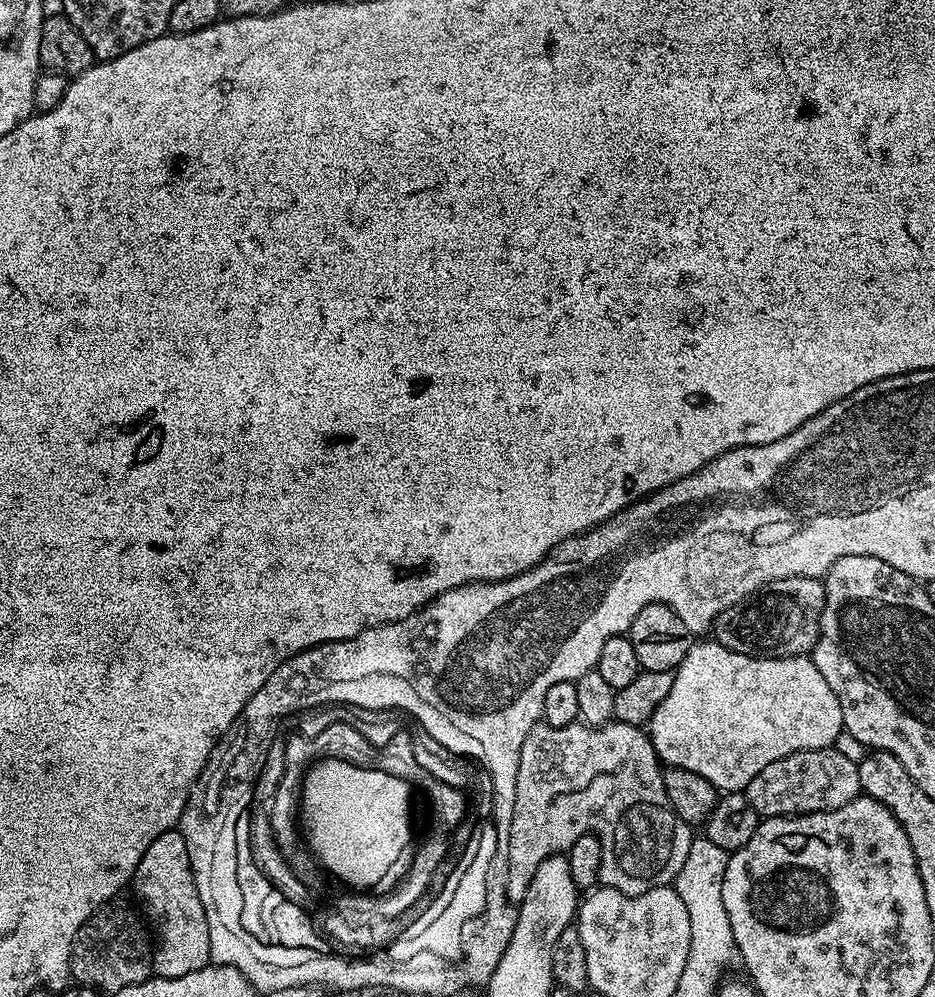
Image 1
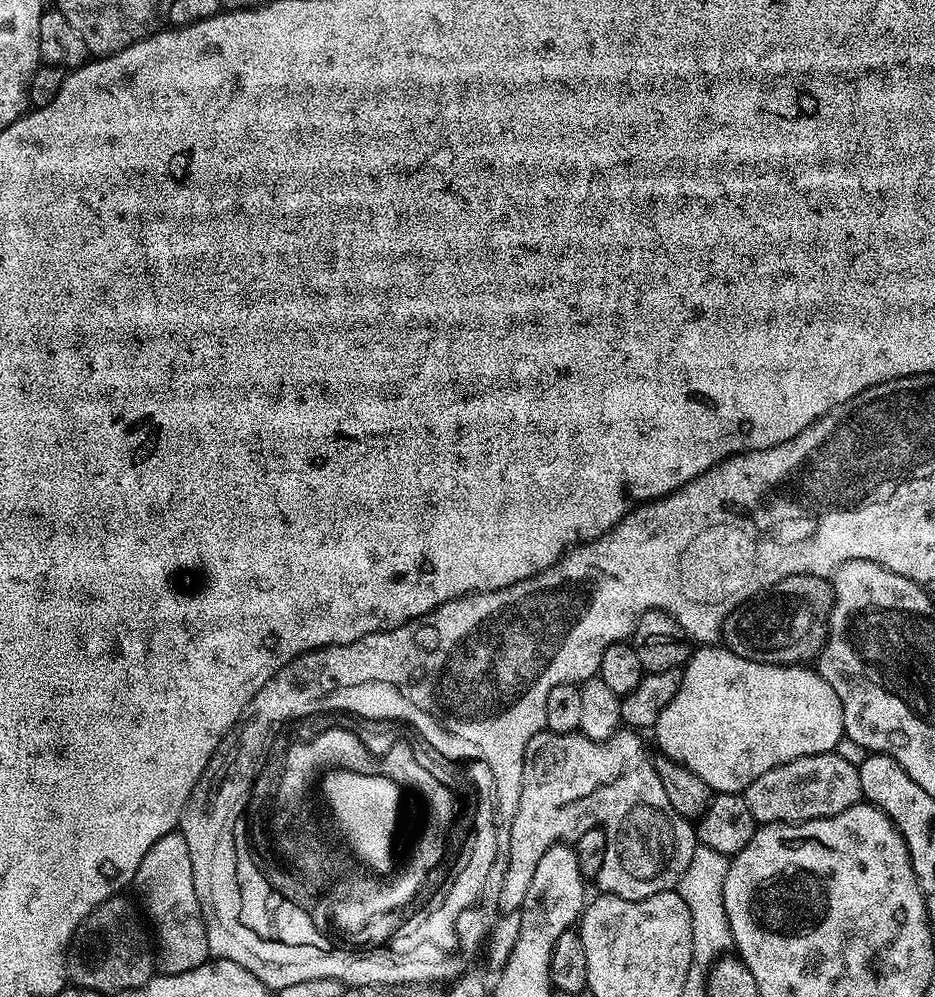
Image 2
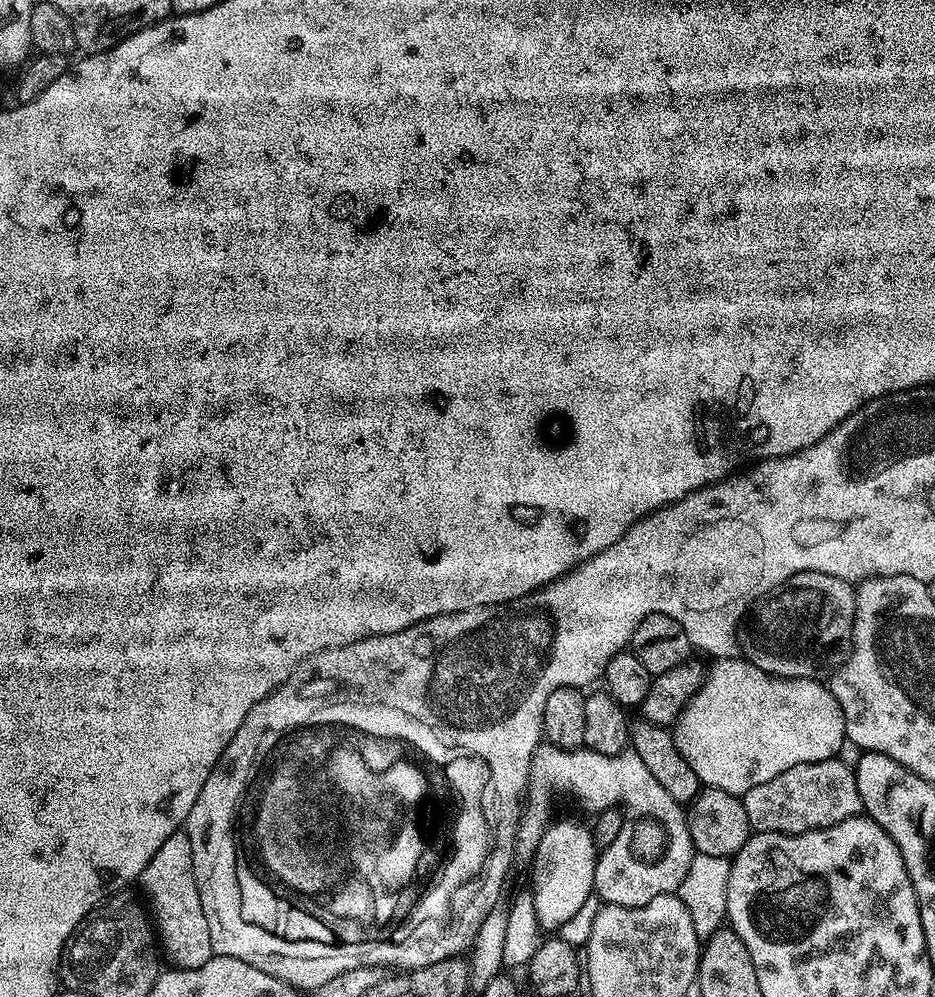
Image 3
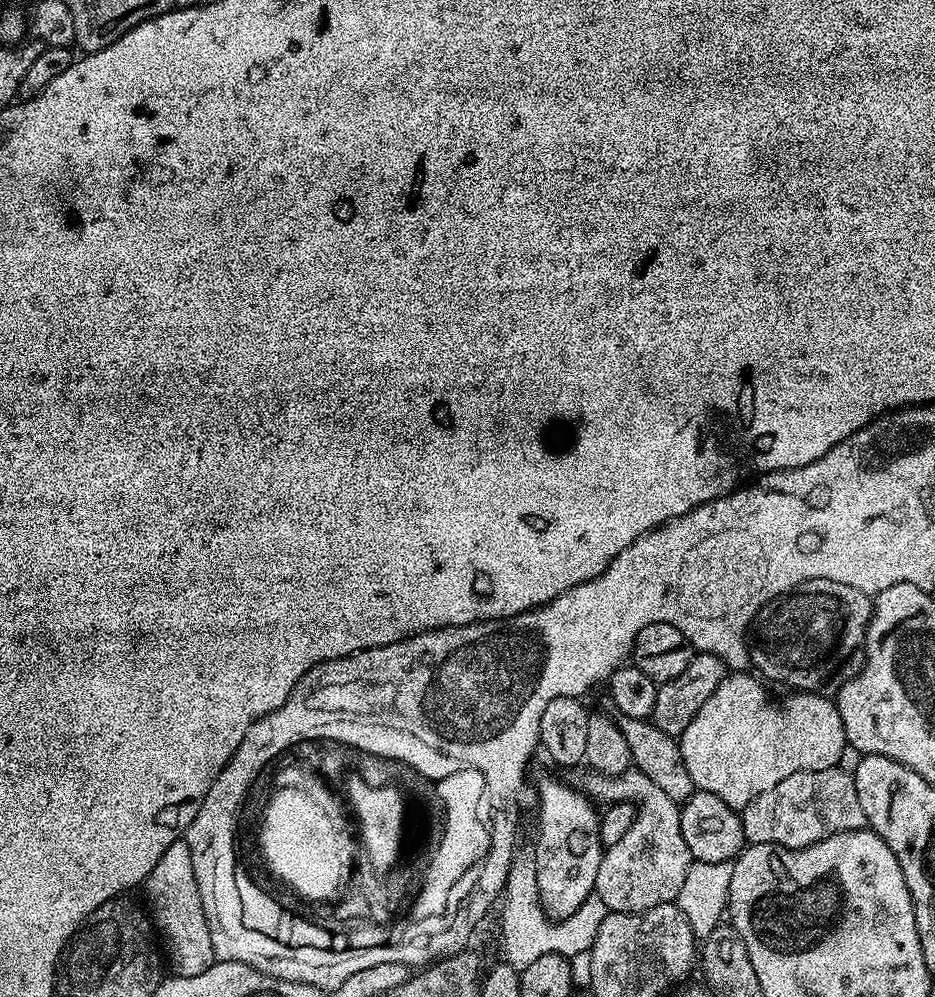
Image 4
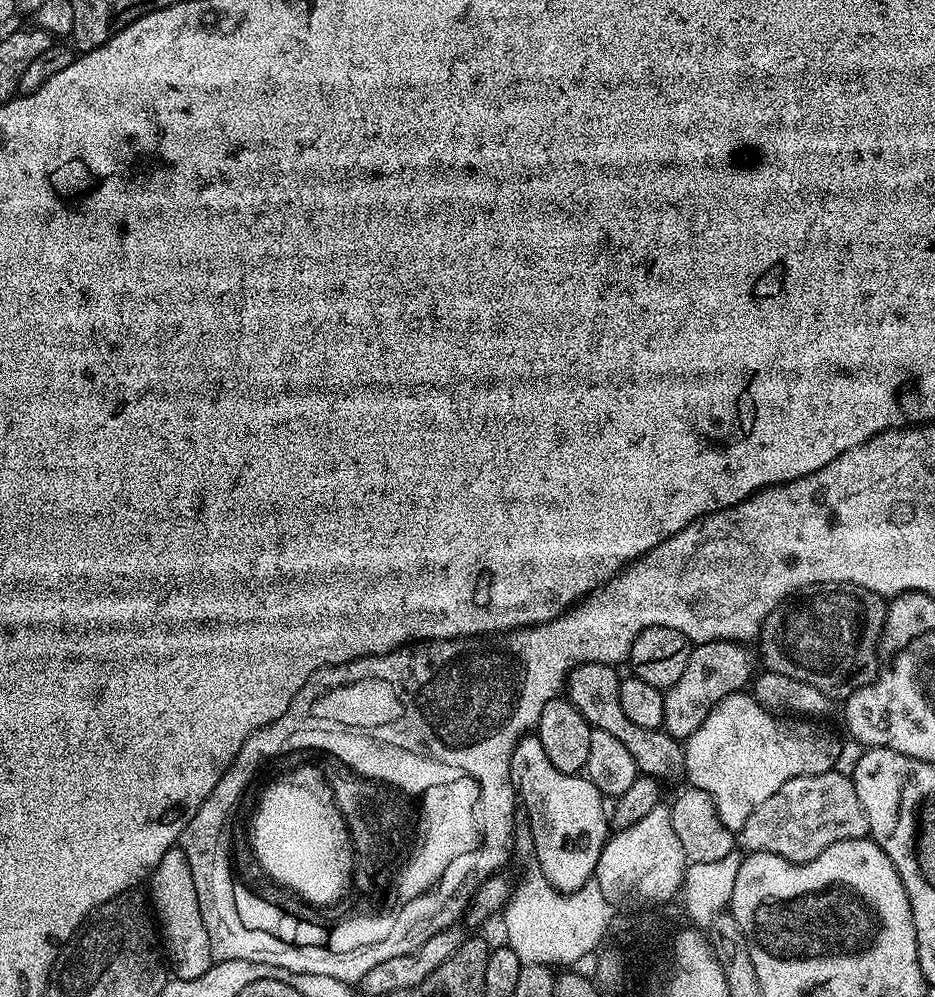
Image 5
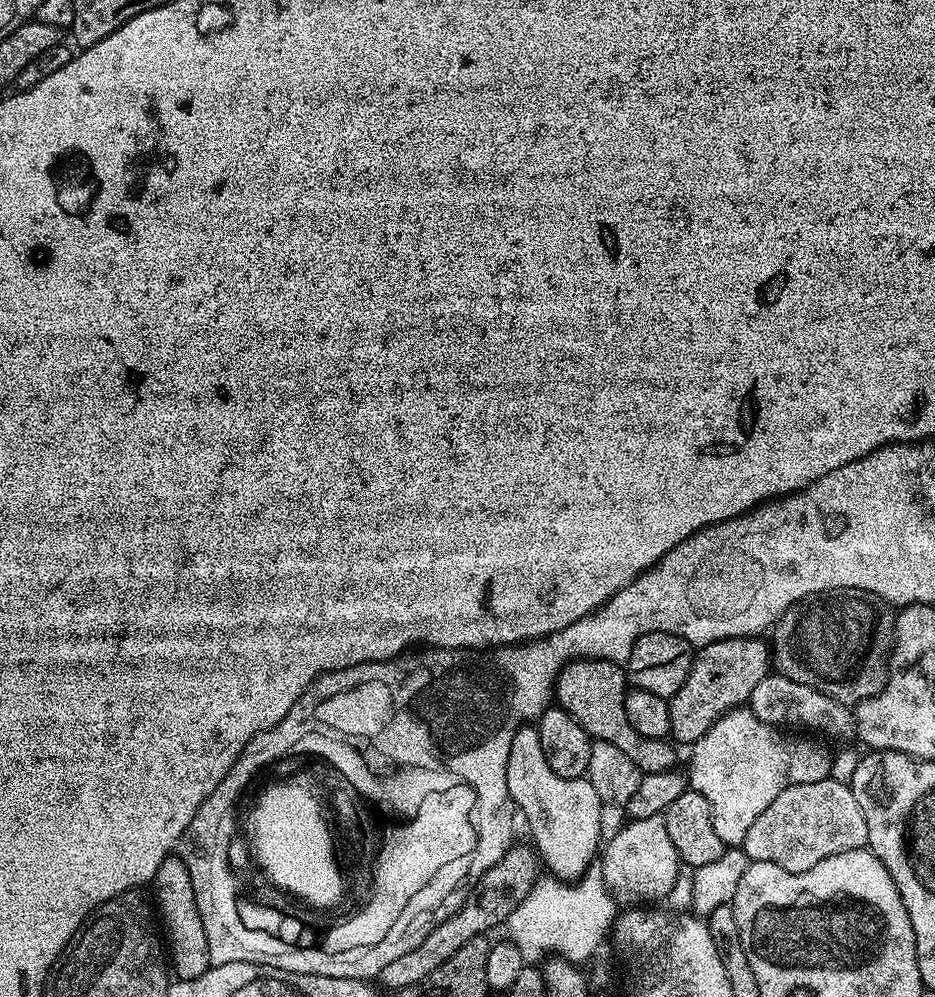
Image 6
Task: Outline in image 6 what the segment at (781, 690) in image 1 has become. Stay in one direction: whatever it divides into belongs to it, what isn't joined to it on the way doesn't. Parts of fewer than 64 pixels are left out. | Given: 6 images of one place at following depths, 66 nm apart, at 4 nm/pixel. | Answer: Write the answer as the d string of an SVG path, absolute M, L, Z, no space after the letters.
M747 706L731 709L719 716L702 734L702 738L691 745L692 761L686 767L686 775L691 791L702 794L706 802L710 802L710 810L714 818L714 830L718 830L718 836L722 838L726 846L743 845L746 838L746 830L754 826L754 818L782 794L782 790L789 784L805 784L806 782L818 782L826 780L832 774L831 751L827 752L820 744L807 740L807 735L792 734L784 740L779 727L762 722Z

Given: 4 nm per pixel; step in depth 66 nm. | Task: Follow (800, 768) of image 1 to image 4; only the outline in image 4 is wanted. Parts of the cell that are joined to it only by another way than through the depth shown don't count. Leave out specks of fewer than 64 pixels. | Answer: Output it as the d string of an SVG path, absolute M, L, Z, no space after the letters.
M839 766L826 770L806 770L782 778L778 786L762 790L758 798L742 809L744 839L748 844L777 844L783 848L805 848L839 832L853 832L868 819L858 802L856 777Z

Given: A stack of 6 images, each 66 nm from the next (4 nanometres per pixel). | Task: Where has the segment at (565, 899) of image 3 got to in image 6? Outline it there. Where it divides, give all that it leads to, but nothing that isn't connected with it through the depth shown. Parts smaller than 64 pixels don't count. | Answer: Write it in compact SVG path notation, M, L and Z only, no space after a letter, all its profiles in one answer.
M524 730L517 731L514 742L510 746L510 758L506 762L506 786L512 795L513 805L526 814L531 843L534 845L545 869L548 868L553 877L563 882L575 882L593 867L598 856L600 844L600 807L602 801L594 786L587 778L567 780L550 770L550 762L546 762L546 754L542 754L542 738L538 734L527 736Z

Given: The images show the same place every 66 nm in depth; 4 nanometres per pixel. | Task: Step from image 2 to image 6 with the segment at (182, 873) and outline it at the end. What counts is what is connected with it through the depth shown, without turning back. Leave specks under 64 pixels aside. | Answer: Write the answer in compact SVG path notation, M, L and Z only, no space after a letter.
M179 855L167 856L162 866L158 866L156 876L150 884L151 887L156 887L154 908L158 913L163 935L166 937L166 952L170 957L171 971L181 980L194 978L201 969L205 968L210 955L209 947L205 945L205 927L202 926L202 917L196 914L195 905L192 903L194 886L190 878L190 870L186 870L184 861Z

